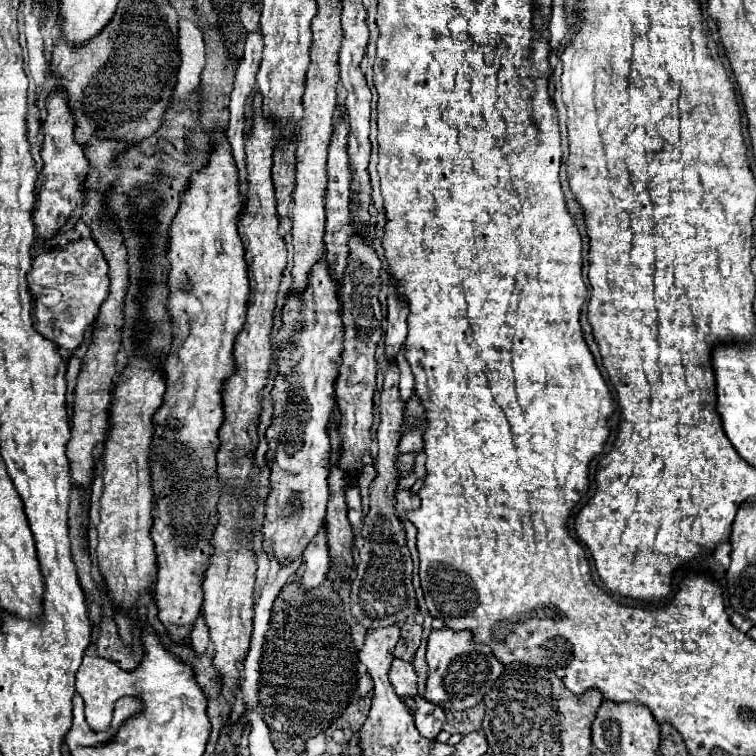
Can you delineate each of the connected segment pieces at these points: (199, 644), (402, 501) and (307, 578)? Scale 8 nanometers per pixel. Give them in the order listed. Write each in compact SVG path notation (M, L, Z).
M197 618L195 626L193 626L193 632L191 632L191 646L193 646L193 650L197 652L197 656L203 656L203 654L207 652L207 648L211 646L209 632L207 632L207 626L205 626L205 620L203 620L203 618Z
M409 490L397 492L395 498L397 498L397 516L399 516L401 522L405 520L405 514L407 514L407 512L419 508L419 496L413 496Z
M325 528L309 542L303 552L303 564L299 572L299 584L303 590L317 588L329 570L329 550L325 546Z

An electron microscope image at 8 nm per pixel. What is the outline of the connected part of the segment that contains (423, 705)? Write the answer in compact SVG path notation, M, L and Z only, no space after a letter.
M419 694L413 696L413 700L415 700L413 716L415 716L415 726L419 734L431 740L437 738L437 734L443 730L443 724L445 724L445 712L435 704L427 702L425 698L421 698Z

